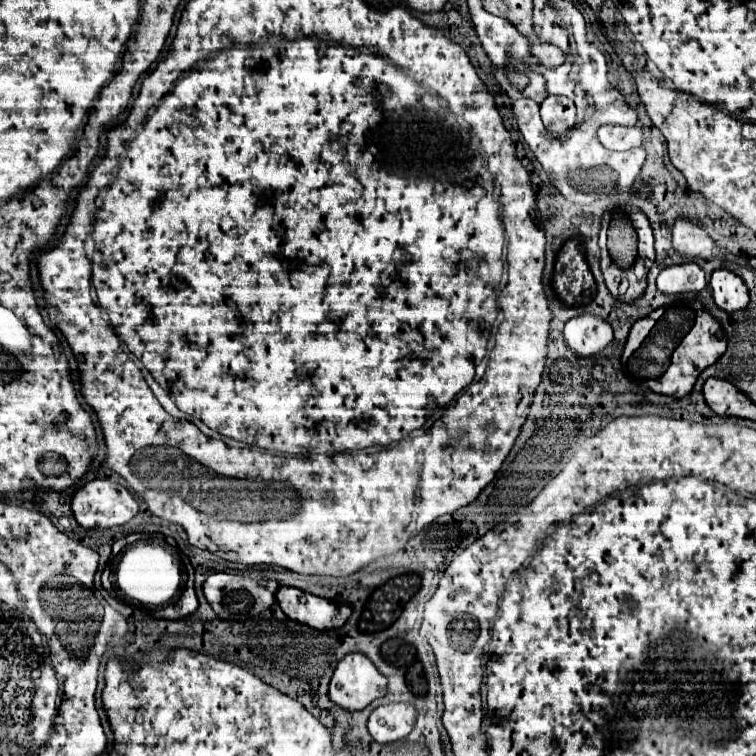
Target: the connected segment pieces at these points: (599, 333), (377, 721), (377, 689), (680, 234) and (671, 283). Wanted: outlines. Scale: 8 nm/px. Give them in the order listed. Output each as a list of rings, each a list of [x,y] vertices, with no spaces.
[[[578,315],[566,323],[564,341],[574,355],[592,357],[612,341],[612,327],[596,315]]]
[[[388,703],[372,711],[368,731],[376,743],[392,743],[404,739],[416,723],[416,709],[410,703]]]
[[[362,653],[346,655],[330,681],[328,697],[338,707],[354,713],[386,695],[386,677]]]
[[[682,217],[676,219],[672,237],[674,237],[674,249],[684,257],[702,257],[704,253],[708,253],[708,249],[716,247],[714,241],[698,225]]]
[[[684,263],[664,269],[658,275],[658,291],[664,295],[678,295],[678,293],[700,293],[706,287],[704,271],[696,263]]]

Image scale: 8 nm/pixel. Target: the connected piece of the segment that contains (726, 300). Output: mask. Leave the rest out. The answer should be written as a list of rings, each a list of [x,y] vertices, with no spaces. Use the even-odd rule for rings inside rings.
[[[720,269],[712,273],[708,285],[712,289],[714,303],[726,313],[742,311],[748,305],[748,289],[738,275]]]

